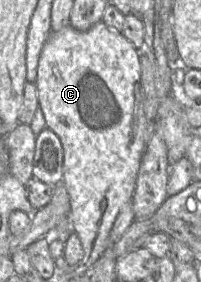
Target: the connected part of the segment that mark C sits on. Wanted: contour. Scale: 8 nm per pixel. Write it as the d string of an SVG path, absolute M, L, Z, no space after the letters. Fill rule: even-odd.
M100 21L87 31L78 31L70 25L65 26L59 31L51 31L39 57L37 79L35 83L38 92L38 103L39 108L44 114L47 128L52 130L59 137L63 147L62 182L70 197L71 210L69 213L69 221L71 223L71 230L78 236L84 251L83 260L78 265L93 266L110 246L109 235L113 224L122 207L132 201L135 192L139 169L145 153L146 113L144 108L144 89L141 78L140 54L141 52L138 51L122 33L110 29Z

